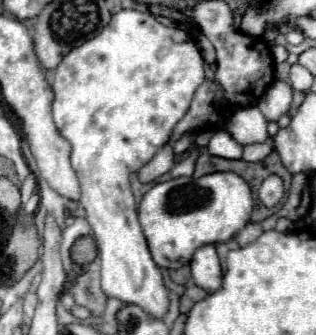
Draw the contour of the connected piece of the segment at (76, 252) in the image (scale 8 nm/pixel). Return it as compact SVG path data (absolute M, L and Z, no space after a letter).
M92 236L78 238L72 246L72 260L78 266L86 266L96 258L96 242Z

